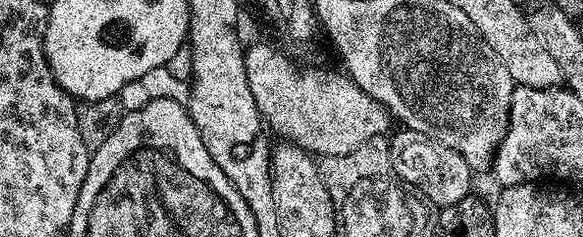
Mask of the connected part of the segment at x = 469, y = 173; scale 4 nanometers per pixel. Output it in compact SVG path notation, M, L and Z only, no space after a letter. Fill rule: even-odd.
M407 128L397 129L391 135L388 151L394 168L403 182L422 191L437 208L458 204L458 200L465 198L473 189L474 171L468 167L466 160L462 160L462 156L454 152L454 148L446 148L446 144L430 136Z

